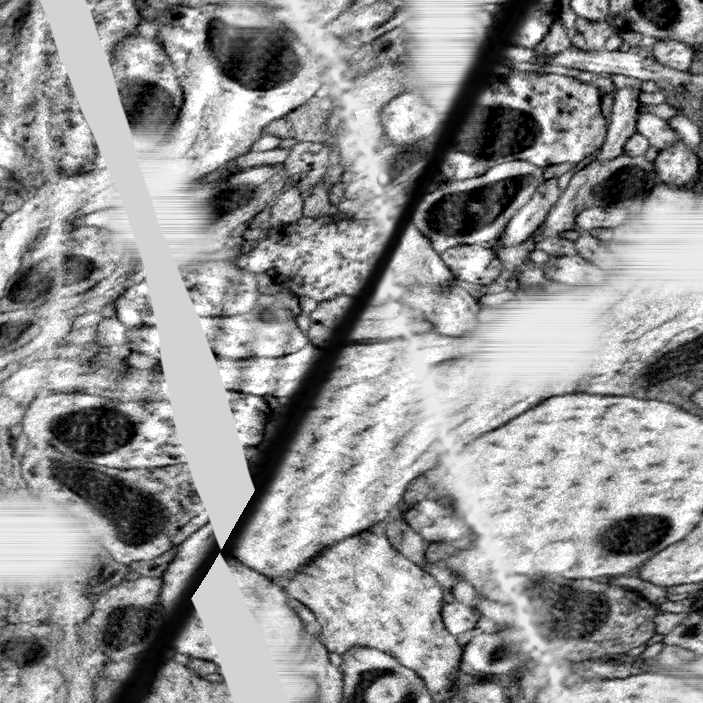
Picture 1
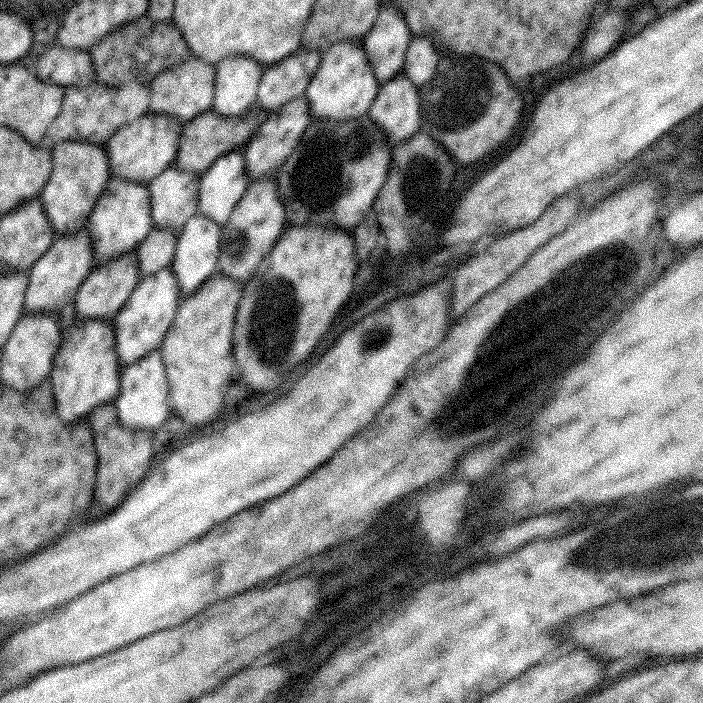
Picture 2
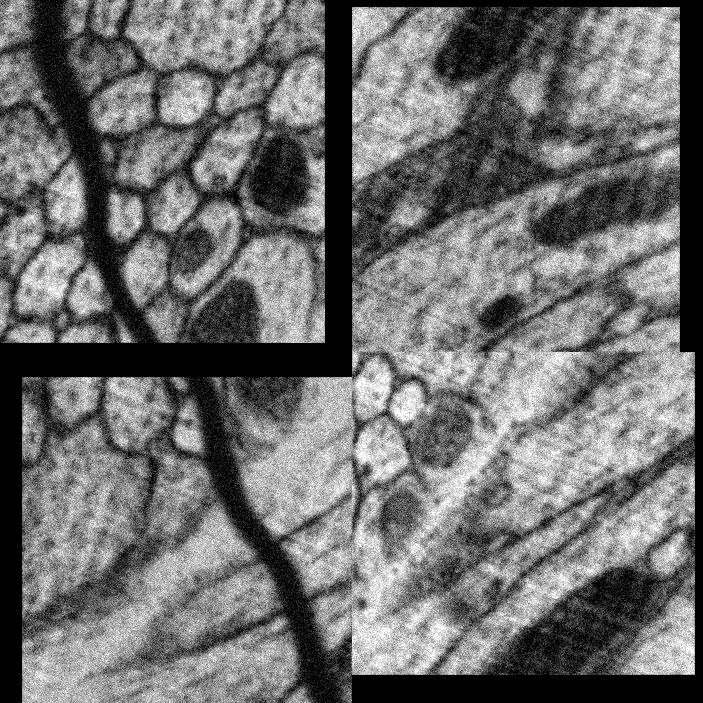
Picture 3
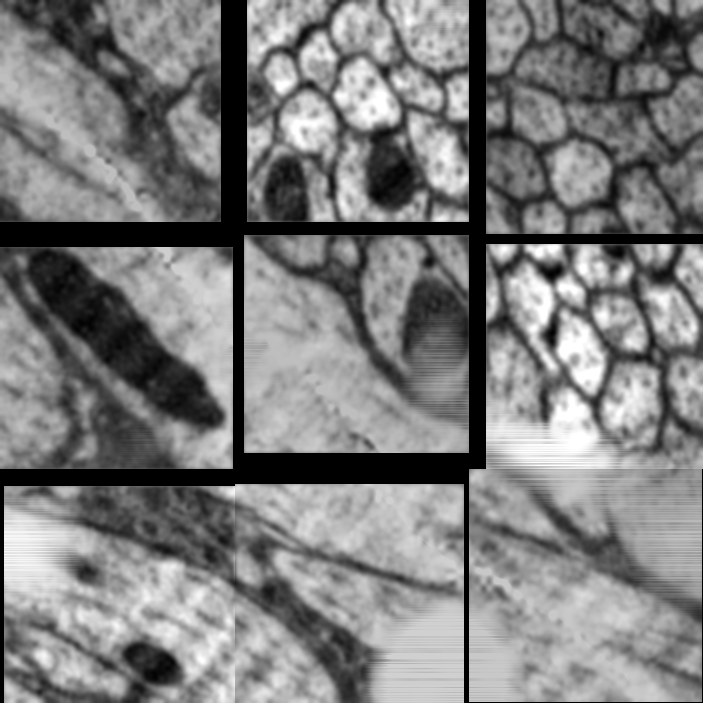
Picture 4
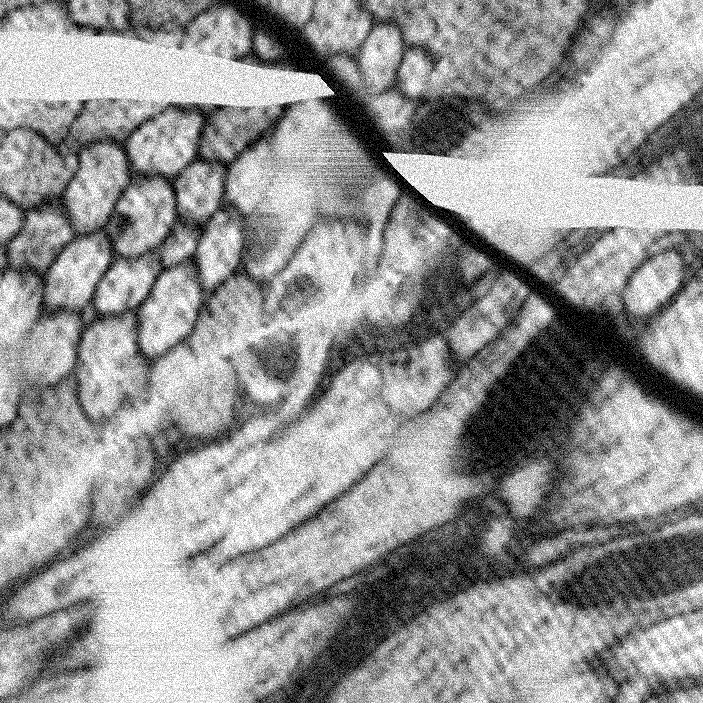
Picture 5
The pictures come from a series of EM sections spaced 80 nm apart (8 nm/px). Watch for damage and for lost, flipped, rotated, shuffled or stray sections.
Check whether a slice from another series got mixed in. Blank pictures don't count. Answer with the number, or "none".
1

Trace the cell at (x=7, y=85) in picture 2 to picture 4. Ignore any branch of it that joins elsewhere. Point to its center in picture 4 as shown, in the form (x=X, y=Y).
(x=696, y=107)

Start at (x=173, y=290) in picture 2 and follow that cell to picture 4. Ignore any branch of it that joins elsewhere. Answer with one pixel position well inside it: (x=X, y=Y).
(x=589, y=360)

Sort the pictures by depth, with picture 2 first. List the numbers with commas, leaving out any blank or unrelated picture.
2, 5, 3, 4

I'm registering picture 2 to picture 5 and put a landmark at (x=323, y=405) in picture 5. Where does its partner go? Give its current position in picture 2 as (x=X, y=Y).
(x=337, y=359)

